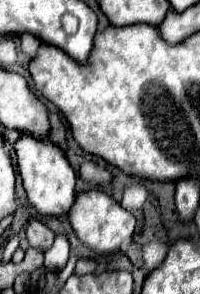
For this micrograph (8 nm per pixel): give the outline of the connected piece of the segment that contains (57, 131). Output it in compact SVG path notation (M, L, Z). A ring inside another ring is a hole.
M56 113L50 115L50 125L52 125L52 131L50 131L50 137L48 137L48 139L50 139L54 145L58 145L60 149L68 151L68 143L66 143L66 127L62 125L62 121L60 121L60 117L58 117Z

